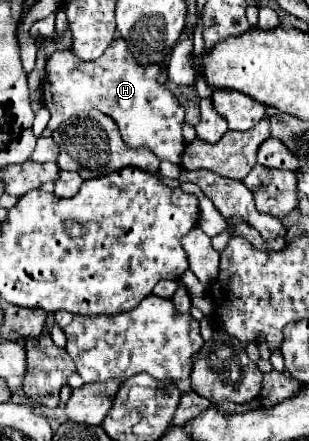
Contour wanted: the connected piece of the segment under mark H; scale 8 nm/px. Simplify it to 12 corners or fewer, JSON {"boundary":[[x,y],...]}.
{"boundary":[[121,37],[95,61],[51,53],[55,131],[95,109],[129,147],[181,165],[185,109]]}

